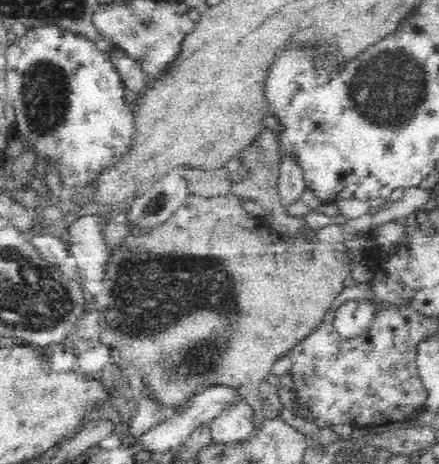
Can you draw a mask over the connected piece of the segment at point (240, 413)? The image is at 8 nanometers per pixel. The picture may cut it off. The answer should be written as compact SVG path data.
M243 397L234 398L212 422L211 435L220 442L244 440L256 432L256 416L252 405Z

